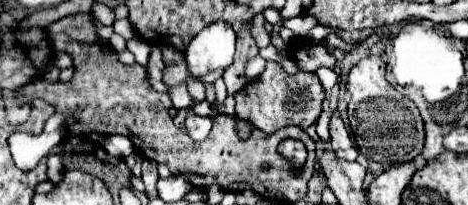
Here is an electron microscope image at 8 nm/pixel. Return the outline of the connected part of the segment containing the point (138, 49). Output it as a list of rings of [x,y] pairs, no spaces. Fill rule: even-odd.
[[[137,37],[127,41],[127,49],[134,55],[135,62],[140,63],[143,67],[147,68],[147,62],[150,55],[151,44],[141,42]]]

